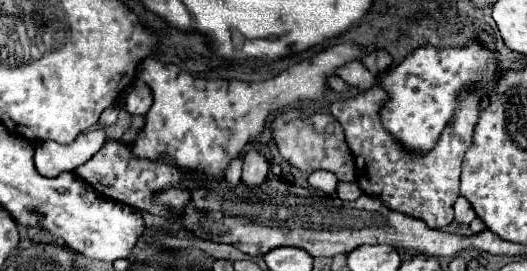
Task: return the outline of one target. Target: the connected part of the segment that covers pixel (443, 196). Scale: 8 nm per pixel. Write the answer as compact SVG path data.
M372 86L364 94L356 94L346 100L336 100L330 106L332 116L340 122L346 144L356 160L356 182L368 196L378 196L392 210L420 218L428 228L444 228L454 220L454 200L458 198L460 164L464 152L472 144L472 128L480 114L480 100L484 92L476 86L464 88L458 98L458 108L446 128L442 130L438 144L428 152L410 152L394 136L390 136L380 120L380 108L388 100L388 92L382 86Z

